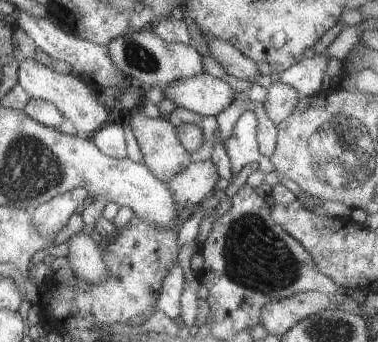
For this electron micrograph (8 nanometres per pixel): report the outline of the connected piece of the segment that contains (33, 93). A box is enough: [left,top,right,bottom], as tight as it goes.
[17,58,109,137]

